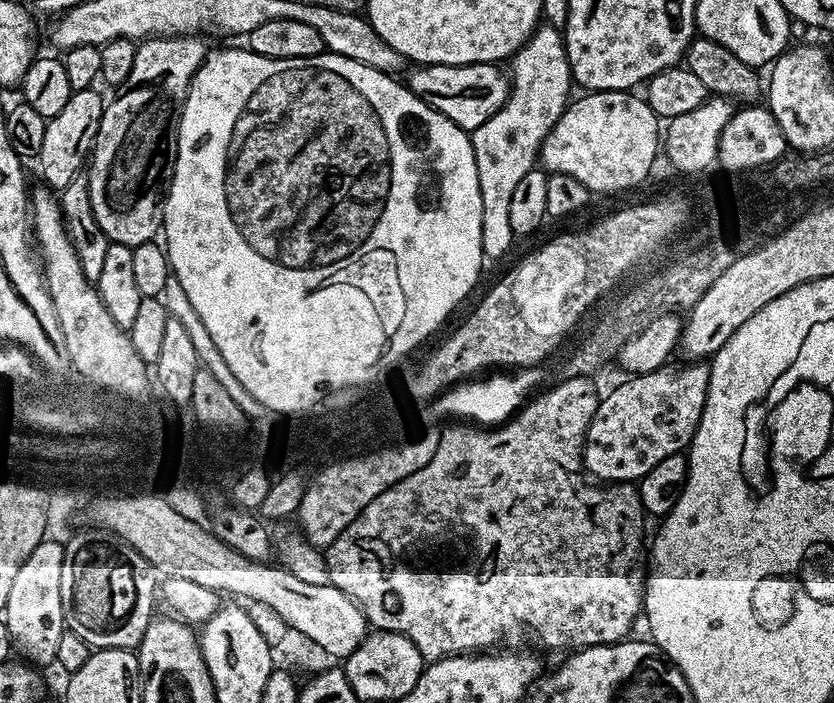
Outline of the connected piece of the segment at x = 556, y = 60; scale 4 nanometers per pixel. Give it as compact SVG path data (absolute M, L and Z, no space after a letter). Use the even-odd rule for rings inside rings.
M544 22L537 27L531 38L514 53L510 58L510 83L512 93L508 100L482 126L478 126L470 134L472 138L472 149L474 150L474 162L478 166L479 193L482 194L482 248L487 259L502 257L515 243L516 237L510 227L510 201L518 181L523 178L532 168L537 167L540 147L544 145L546 134L562 118L565 108L570 103L573 95L574 81L568 55L564 49L564 38L561 29L552 24Z

